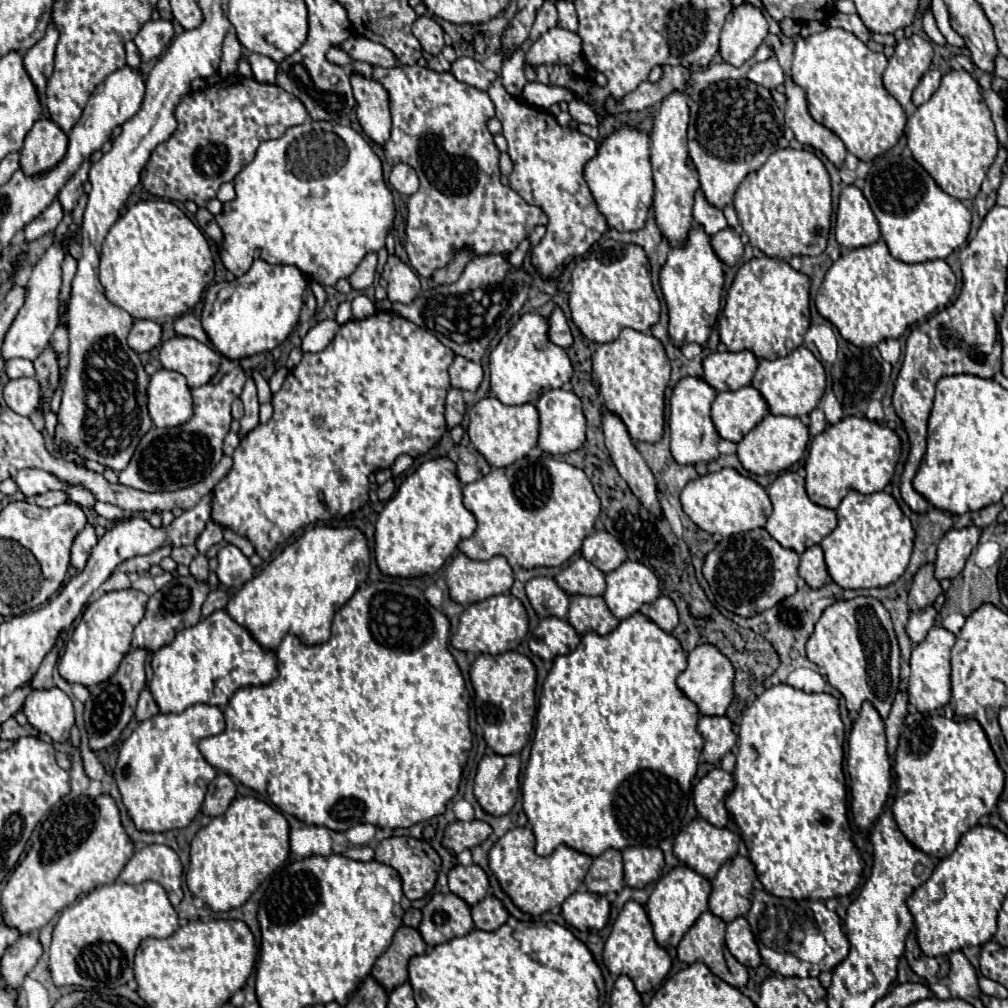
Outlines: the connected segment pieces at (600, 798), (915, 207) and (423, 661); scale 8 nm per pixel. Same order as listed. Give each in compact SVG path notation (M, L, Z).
M633 614L631 618L623 620L613 632L607 636L599 636L595 632L589 632L581 638L579 646L567 654L559 656L553 662L553 668L547 674L547 680L541 690L539 698L539 710L537 710L537 726L535 726L535 738L531 746L531 758L523 776L523 810L533 826L535 834L535 852L539 856L549 856L557 850L557 846L565 844L581 854L587 854L591 858L597 858L609 848L615 850L625 850L631 846L649 846L649 830L651 830L651 846L659 846L667 838L675 838L681 832L681 822L687 810L687 802L691 796L691 784L695 780L699 756L703 750L703 738L697 732L697 720L699 720L699 710L697 706L683 696L683 692L677 688L675 680L677 676L685 670L687 666L687 654L679 646L677 638L671 634L663 632L655 622L651 622L643 614Z
M879 156L873 160L865 178L863 194L879 222L881 238L893 258L919 264L945 260L955 248L963 246L971 228L971 212L961 200L945 194L913 156Z
M373 582L373 584L365 586L365 588L359 588L359 590L351 596L351 600L349 600L347 604L343 604L343 606L337 610L337 614L335 614L335 618L333 618L333 624L331 624L331 640L329 640L329 642L323 642L323 644L317 644L317 646L307 646L307 644L299 642L299 638L295 638L295 636L291 636L291 634L283 638L281 646L279 646L277 652L275 652L275 654L277 654L277 670L279 670L279 676L277 676L271 684L267 684L267 686L241 688L241 690L237 690L237 692L233 694L233 698L229 700L225 712L223 712L223 714L225 714L225 730L223 730L221 734L217 734L217 736L203 738L203 740L199 742L199 750L201 750L203 758L205 758L215 770L225 772L227 776L239 780L243 786L247 786L247 788L251 788L251 790L255 790L255 792L263 792L263 794L267 796L267 800L269 800L271 804L275 804L281 812L291 814L291 816L295 816L297 820L301 820L301 822L305 822L305 824L325 826L325 828L335 830L335 832L345 832L345 830L349 830L349 828L355 826L355 824L373 824L373 826L377 826L377 828L411 828L413 824L419 824L419 822L423 822L423 820L429 820L429 818L433 818L433 816L439 816L439 814L445 812L447 802L449 802L449 800L457 794L457 790L459 790L461 772L463 772L463 766L465 766L465 762L467 762L467 754L469 754L469 750L471 750L471 732L469 732L469 692L467 692L467 688L465 688L465 680L463 680L463 676L461 676L461 670L459 670L457 662L453 660L451 652L447 650L447 642L449 642L449 620L447 620L447 616L445 616L441 610L429 606L429 602L425 600L425 596L423 596L423 592L421 592L419 588L409 586L409 584L399 584L399 582Z

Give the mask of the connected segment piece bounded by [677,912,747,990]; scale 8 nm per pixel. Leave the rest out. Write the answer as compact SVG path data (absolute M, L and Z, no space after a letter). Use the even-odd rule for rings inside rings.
M703 912L699 916L699 920L691 926L691 930L683 936L683 940L677 946L677 958L685 964L693 964L693 962L703 962L715 976L719 976L721 980L725 980L729 986L743 990L747 984L747 968L743 964L739 964L727 950L725 946L725 922L717 916L713 916L711 912Z

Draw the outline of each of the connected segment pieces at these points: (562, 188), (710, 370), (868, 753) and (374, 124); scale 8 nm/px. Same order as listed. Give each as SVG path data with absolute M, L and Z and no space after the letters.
M497 76L489 86L489 96L495 104L499 122L503 124L503 136L509 144L507 154L513 160L513 172L509 174L509 186L527 202L541 204L549 216L547 234L531 252L531 264L541 278L557 278L563 268L577 256L583 256L599 238L601 228L607 228L605 218L599 214L593 196L583 178L583 166L597 156L597 142L589 136L561 126L557 118L547 110L537 110L515 96L511 96Z
M749 350L715 352L703 360L703 380L717 392L739 390L751 384L757 370L757 358Z
M865 702L849 736L849 760L847 770L851 778L851 810L853 820L859 832L867 834L877 818L883 814L885 804L889 800L891 792L891 760L887 752L887 740L885 740L885 726L879 718L879 712Z
M351 72L351 86L357 100L357 118L363 132L377 144L385 144L391 132L387 90L373 78Z

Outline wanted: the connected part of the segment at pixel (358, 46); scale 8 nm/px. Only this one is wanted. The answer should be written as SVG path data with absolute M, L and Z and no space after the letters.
M351 36L347 42L341 44L341 48L353 58L361 62L369 62L373 66L383 66L383 68L397 68L401 62L395 58L391 50L387 50L379 42L371 42L363 36Z

